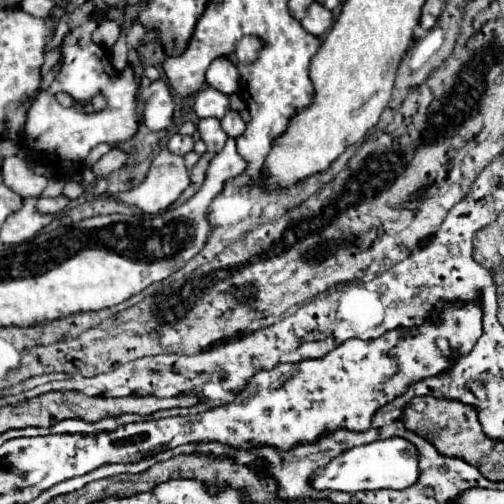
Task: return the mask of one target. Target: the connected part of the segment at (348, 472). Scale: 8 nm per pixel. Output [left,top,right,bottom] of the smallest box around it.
[310,437,418,491]

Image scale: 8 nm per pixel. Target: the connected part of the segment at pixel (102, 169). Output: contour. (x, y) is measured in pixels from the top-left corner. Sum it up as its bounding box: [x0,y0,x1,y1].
[92,149,128,177]

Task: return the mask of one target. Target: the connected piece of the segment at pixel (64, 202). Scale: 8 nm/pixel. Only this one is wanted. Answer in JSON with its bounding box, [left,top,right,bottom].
[38,195,70,215]

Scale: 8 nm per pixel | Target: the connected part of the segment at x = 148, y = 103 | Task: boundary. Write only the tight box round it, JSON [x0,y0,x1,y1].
[140,79,174,131]

